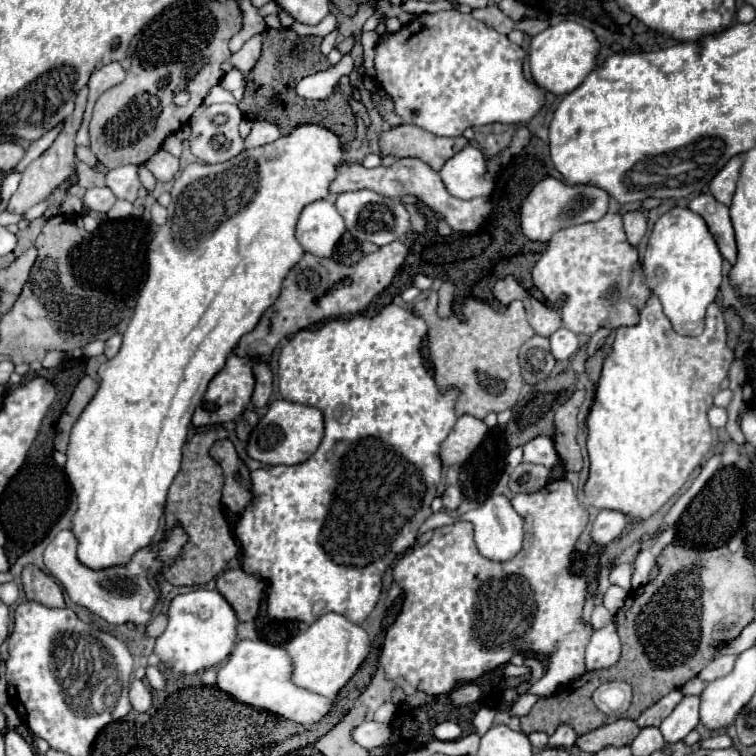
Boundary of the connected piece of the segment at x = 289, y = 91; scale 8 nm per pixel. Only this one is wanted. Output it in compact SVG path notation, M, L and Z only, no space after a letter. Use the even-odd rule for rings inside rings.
M267 29L263 33L263 45L273 47L273 49L271 51L265 49L263 57L259 59L261 63L249 73L247 87L245 87L245 97L239 103L239 109L245 113L245 117L253 119L253 107L255 107L257 117L265 119L269 123L275 123L283 135L287 135L299 123L323 123L325 127L335 131L341 137L343 145L347 147L353 141L353 131L355 131L355 117L353 117L353 109L349 105L349 99L351 99L351 93L353 93L349 77L341 77L339 83L333 87L333 93L323 101L309 101L309 99L303 99L295 93L295 85L305 75L325 71L325 69L331 67L327 57L319 51L321 37L315 37L315 35L301 37L293 29L283 29L283 31ZM293 45L301 47L301 53L299 53L297 59L287 57L287 49L293 47ZM267 55L273 55L273 57L267 57ZM283 61L285 61L285 65L283 65ZM293 63L297 63L297 65L293 65Z

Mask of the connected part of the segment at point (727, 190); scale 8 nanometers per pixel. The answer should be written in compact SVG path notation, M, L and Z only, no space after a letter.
M737 155L709 183L709 189L711 189L713 197L727 207L731 205L731 199L733 199L733 193L735 193L735 183L737 183L737 177L739 177L739 169L741 169L741 157Z

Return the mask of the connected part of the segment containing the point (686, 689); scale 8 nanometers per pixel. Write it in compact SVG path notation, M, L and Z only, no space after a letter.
M693 677L693 679L689 679L689 681L681 687L681 691L683 691L685 695L697 695L697 693L703 691L703 687L705 687L705 683L703 683L699 677Z

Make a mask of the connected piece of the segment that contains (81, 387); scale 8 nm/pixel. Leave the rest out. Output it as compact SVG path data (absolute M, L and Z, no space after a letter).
M85 375L79 385L75 387L71 401L67 403L67 409L63 411L59 423L57 423L57 435L55 435L55 449L65 451L67 443L69 443L69 433L73 423L79 419L79 415L83 413L83 409L87 407L87 403L93 399L95 391L99 389L99 383L95 379L91 379L89 375Z

